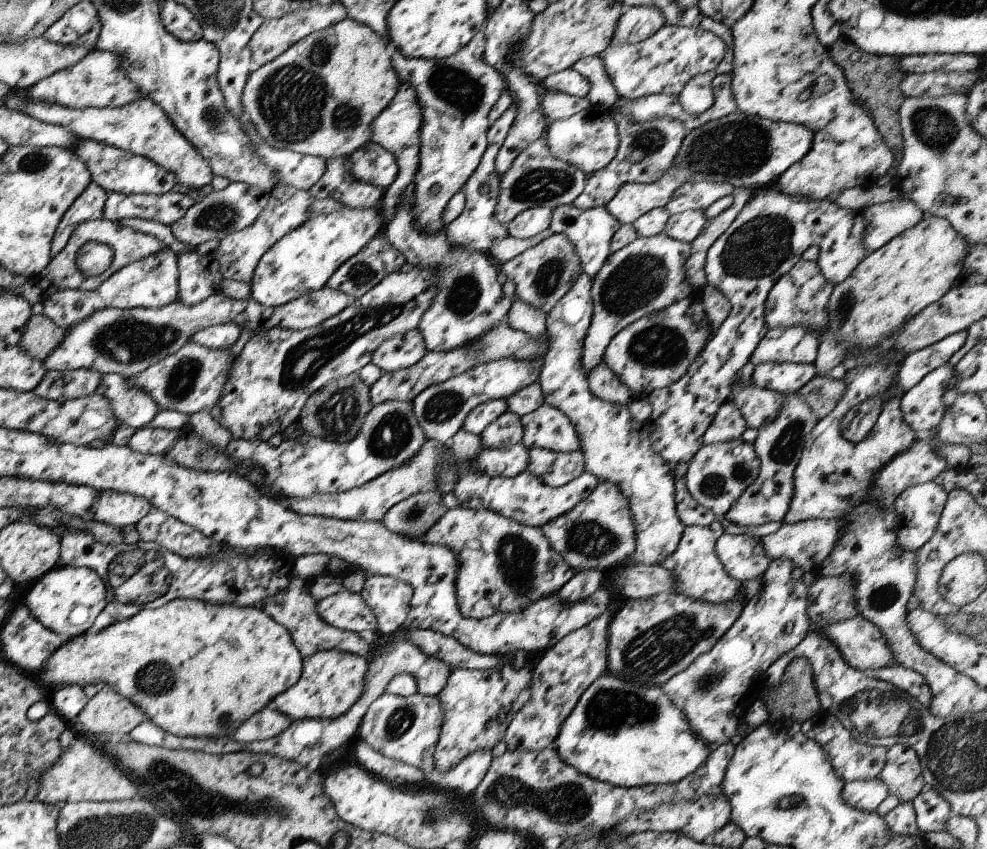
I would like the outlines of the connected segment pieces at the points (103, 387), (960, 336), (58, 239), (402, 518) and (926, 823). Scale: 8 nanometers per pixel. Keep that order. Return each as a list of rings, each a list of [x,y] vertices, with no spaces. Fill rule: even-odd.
[[[106,373],[101,375],[100,384],[95,392],[103,394],[110,401],[113,413],[119,422],[118,429],[130,428],[130,426],[142,429],[144,426],[148,426],[156,415],[156,401],[144,389],[135,387],[130,380],[121,374]]]
[[[967,329],[948,335],[933,345],[904,356],[900,362],[898,386],[901,394],[916,386],[926,374],[944,366],[966,342]]]
[[[92,181],[87,189],[72,203],[60,219],[52,239],[51,258],[55,260],[68,246],[72,231],[78,223],[104,219],[104,207],[108,193]]]
[[[438,490],[412,495],[391,506],[382,523],[394,534],[419,540],[448,510],[441,498]]]
[[[934,789],[922,791],[912,801],[917,825],[923,833],[941,833],[950,818],[950,805]]]

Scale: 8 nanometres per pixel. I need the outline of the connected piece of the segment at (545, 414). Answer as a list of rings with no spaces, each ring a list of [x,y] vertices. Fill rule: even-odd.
[[[544,403],[540,408],[520,417],[522,443],[527,449],[550,449],[557,453],[577,451],[579,442],[576,427],[557,408]]]

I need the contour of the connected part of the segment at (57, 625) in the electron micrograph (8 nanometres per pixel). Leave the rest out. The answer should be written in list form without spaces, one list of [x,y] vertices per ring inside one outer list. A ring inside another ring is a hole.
[[[60,566],[40,577],[23,602],[38,622],[71,639],[84,635],[96,616],[105,609],[106,586],[103,578],[89,568]]]

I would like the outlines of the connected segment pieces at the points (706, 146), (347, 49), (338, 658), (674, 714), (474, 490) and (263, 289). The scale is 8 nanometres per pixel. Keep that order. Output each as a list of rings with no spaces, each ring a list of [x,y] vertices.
[[[740,112],[730,113],[686,132],[671,168],[668,167],[654,182],[623,184],[608,202],[608,212],[622,225],[633,224],[649,210],[665,207],[672,195],[687,182],[720,182],[735,188],[770,186],[789,166],[807,155],[812,139],[814,133],[804,125],[776,122]]]
[[[347,16],[344,20],[341,20],[328,28],[314,31],[308,36],[301,38],[295,45],[288,47],[288,50],[285,50],[280,56],[274,58],[274,60],[264,63],[259,69],[252,70],[240,97],[244,116],[246,117],[246,120],[252,122],[258,136],[274,148],[284,148],[305,155],[322,157],[328,162],[330,162],[330,160],[333,161],[338,157],[348,157],[355,150],[360,149],[370,142],[372,136],[372,121],[387,108],[398,92],[401,82],[395,68],[392,66],[391,59],[392,55],[396,52],[397,50],[392,44],[388,44],[386,40],[378,33],[375,33],[367,24],[362,24]]]
[[[336,649],[320,651],[303,658],[300,680],[273,701],[274,710],[290,717],[292,721],[304,719],[335,719],[346,714],[359,700],[365,689],[369,660]]]
[[[606,672],[580,695],[572,712],[564,719],[553,742],[562,761],[590,778],[617,787],[643,787],[649,784],[674,784],[705,763],[711,748],[700,742],[689,729],[689,722],[677,706],[657,686],[640,685]]]
[[[462,427],[448,443],[448,448],[457,463],[457,481],[454,483],[452,494],[456,496],[460,507],[465,509],[490,509],[506,518],[520,524],[540,527],[551,520],[570,512],[581,500],[588,495],[599,483],[598,478],[584,471],[565,485],[552,488],[545,485],[528,470],[513,477],[491,477],[473,467],[473,459],[483,447],[480,436],[468,432]]]
[[[379,206],[369,209],[344,207],[338,212],[311,216],[301,227],[283,236],[268,252],[264,253],[254,269],[250,282],[251,297],[264,306],[277,307],[326,286],[330,276],[369,240],[372,240],[383,226],[385,222]]]

